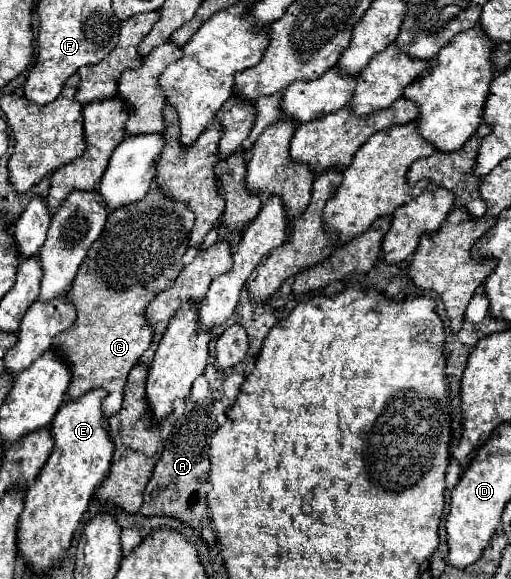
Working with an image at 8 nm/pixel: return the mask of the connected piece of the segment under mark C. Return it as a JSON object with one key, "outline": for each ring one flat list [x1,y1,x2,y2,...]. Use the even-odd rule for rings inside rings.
{"outline":[[151,188,147,196,131,206,121,206,113,210,107,218,103,234,91,244,87,258,79,266,79,274,71,284,69,298,77,308,75,324,55,336,55,346,59,346,59,354,67,360,73,370,71,386,67,398,77,400,81,394,93,388,107,388,109,396,103,400,105,418,117,414,123,404,123,388,129,376,129,370,139,362,141,354,149,348,153,340,153,326,145,316,145,308,159,290,165,290,175,282,179,270,183,268,183,254,189,248,189,232,193,228,195,214,187,206,187,202,179,202,175,198,167,198,159,188]]}

